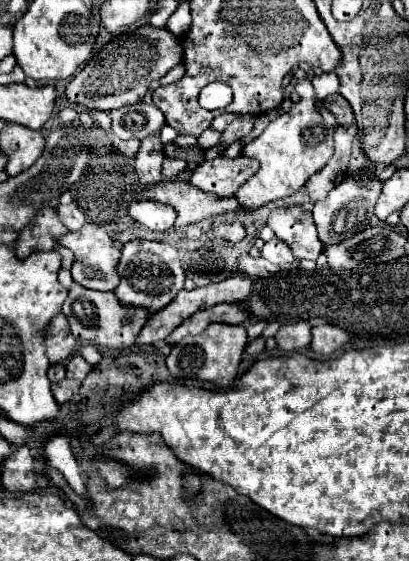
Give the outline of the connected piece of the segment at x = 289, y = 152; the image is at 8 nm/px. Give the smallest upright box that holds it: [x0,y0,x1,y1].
[236,78,334,210]

